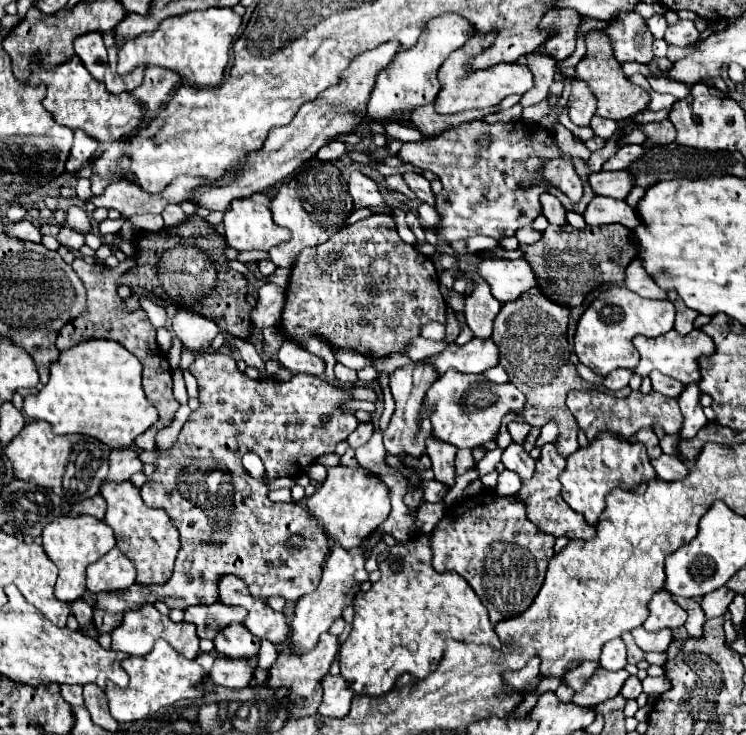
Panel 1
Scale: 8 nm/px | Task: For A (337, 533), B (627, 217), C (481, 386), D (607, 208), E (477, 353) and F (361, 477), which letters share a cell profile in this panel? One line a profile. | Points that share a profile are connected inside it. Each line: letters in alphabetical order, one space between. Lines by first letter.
A F
B D
C
E

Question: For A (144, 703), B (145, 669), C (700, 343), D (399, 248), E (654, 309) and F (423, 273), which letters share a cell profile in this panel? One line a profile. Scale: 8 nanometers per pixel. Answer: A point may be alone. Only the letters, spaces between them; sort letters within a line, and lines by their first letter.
A B
C
D F
E

